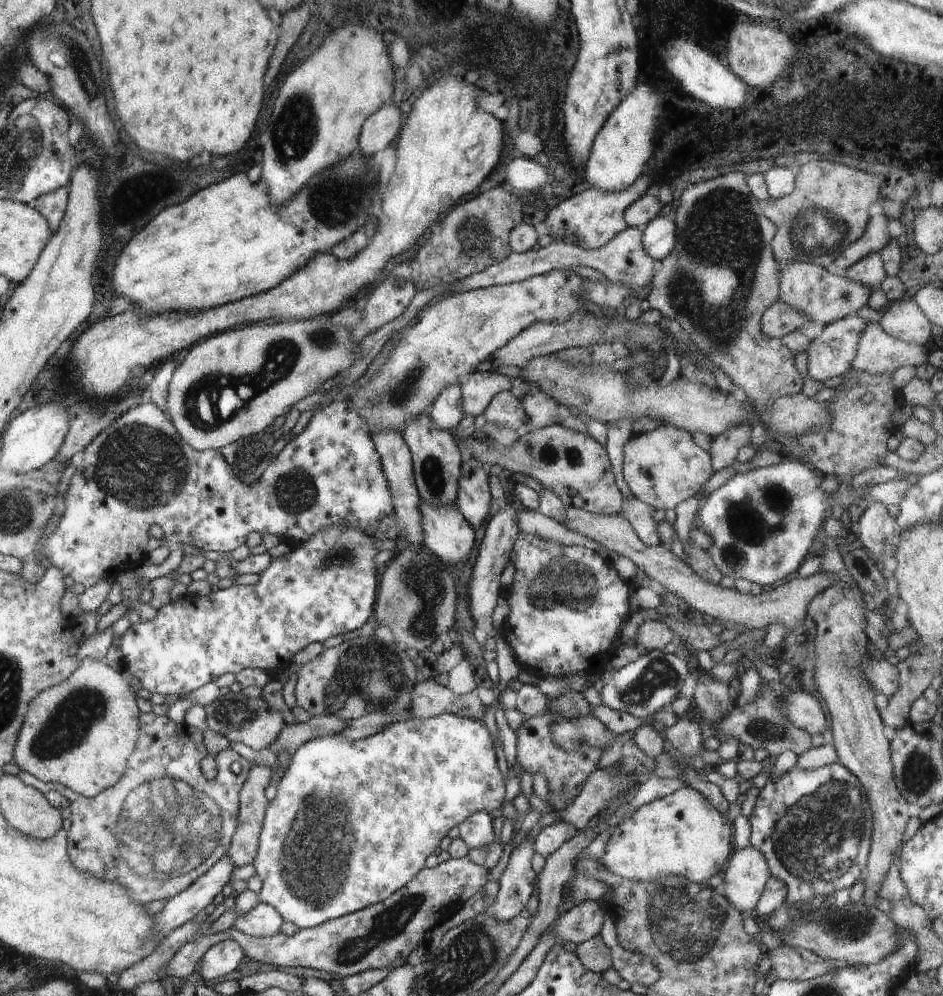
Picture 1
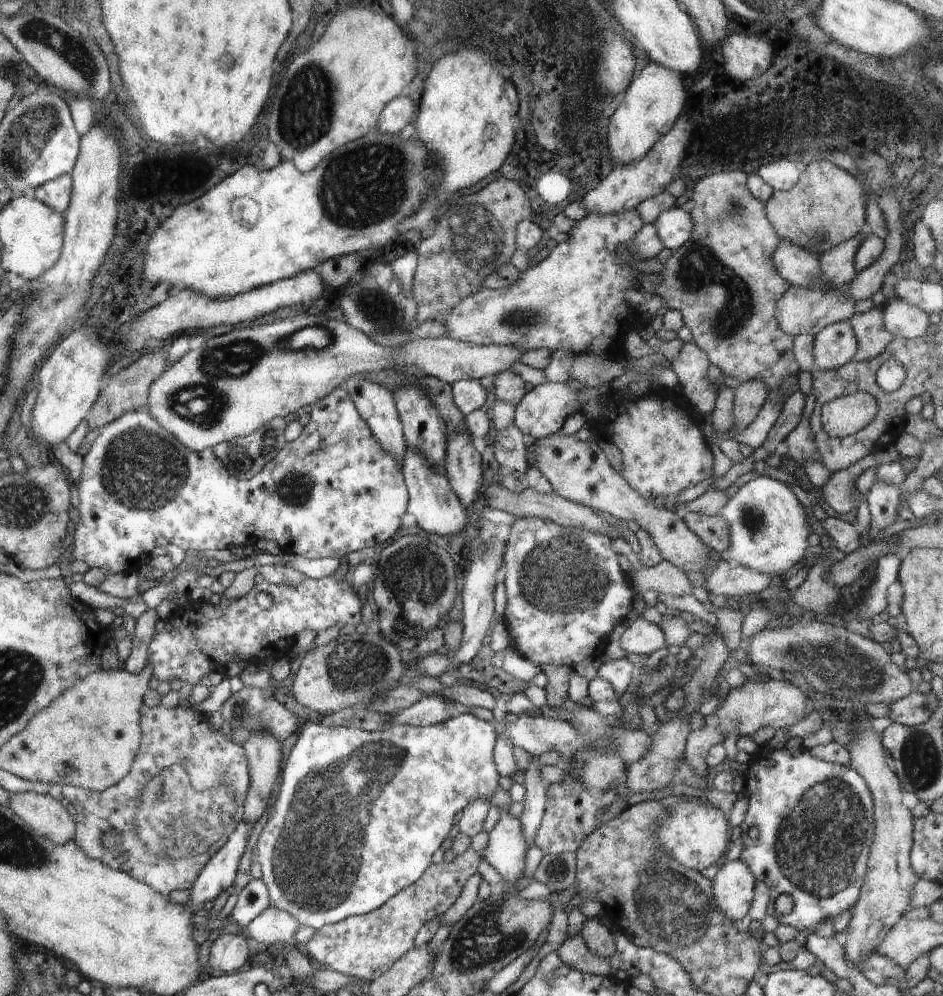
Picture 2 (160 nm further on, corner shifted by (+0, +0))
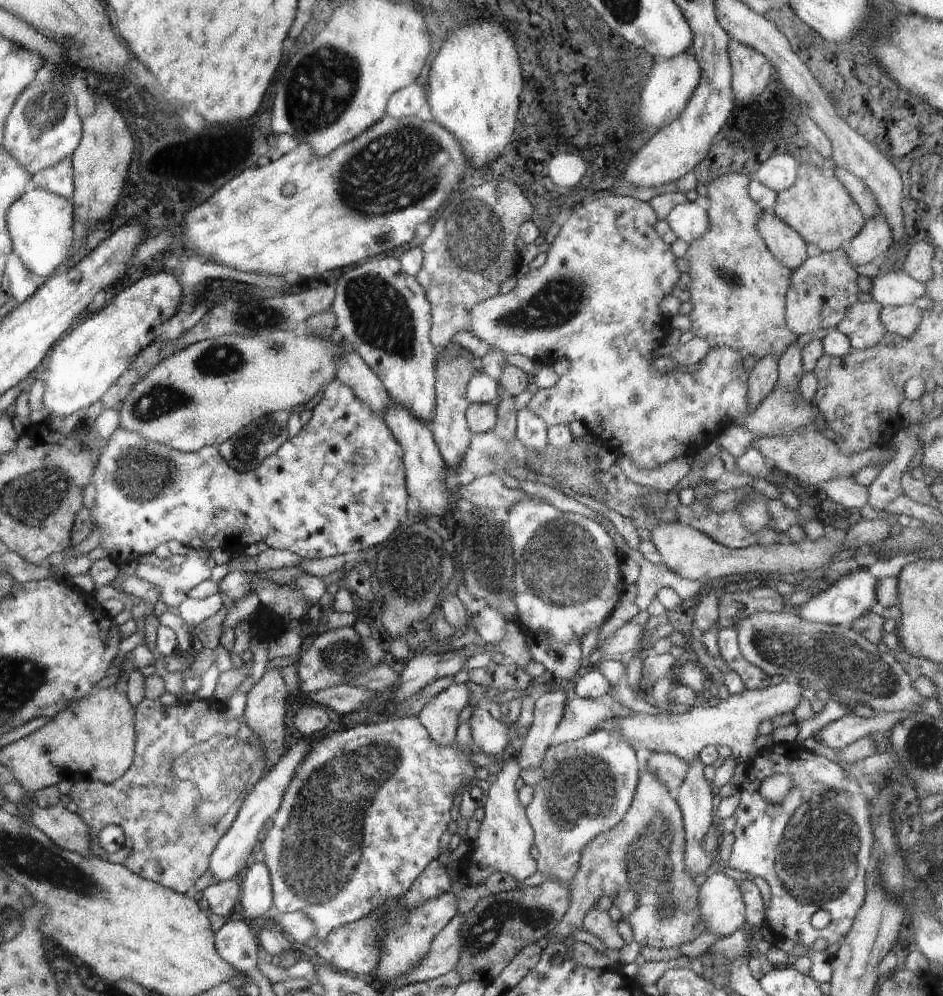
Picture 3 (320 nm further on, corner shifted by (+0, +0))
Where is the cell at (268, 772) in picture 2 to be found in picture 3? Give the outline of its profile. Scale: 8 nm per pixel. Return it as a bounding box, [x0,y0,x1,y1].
[243,667,289,768]

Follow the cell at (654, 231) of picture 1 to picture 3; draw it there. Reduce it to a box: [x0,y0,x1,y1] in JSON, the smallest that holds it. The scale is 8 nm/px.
[665,201,708,245]

